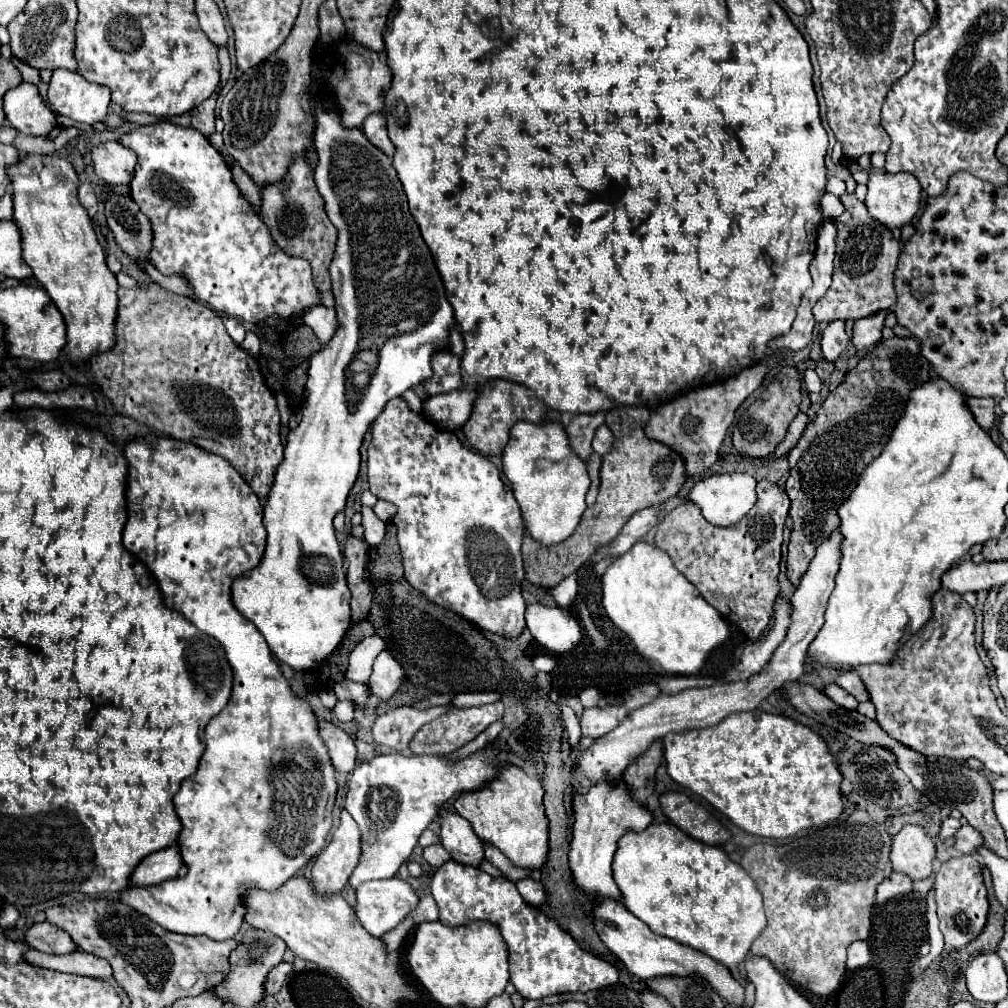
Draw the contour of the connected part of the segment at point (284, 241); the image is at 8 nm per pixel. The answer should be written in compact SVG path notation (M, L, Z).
M296 157L288 175L284 177L284 181L276 183L276 185L268 185L262 191L260 217L266 223L266 227L270 229L270 235L276 241L276 245L292 257L306 259L312 267L312 277L316 281L316 287L320 291L330 291L328 265L334 255L334 245L336 245L338 233L324 211L324 199L316 191L314 171L306 159Z

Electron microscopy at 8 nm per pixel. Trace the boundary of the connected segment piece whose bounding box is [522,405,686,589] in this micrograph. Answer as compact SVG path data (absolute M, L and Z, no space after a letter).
M614 407L606 413L606 425L614 433L614 445L612 451L602 457L602 469L600 469L600 491L596 497L596 503L592 507L586 507L582 513L580 525L574 531L572 537L562 541L560 545L542 547L538 543L532 543L528 535L524 535L522 541L522 557L524 557L524 571L526 581L554 589L564 577L570 577L576 573L576 569L604 545L610 545L616 537L622 525L628 523L628 519L646 507L664 503L670 497L676 497L680 487L686 483L686 469L682 459L668 449L662 443L650 441L644 435L644 425L650 417L648 407Z

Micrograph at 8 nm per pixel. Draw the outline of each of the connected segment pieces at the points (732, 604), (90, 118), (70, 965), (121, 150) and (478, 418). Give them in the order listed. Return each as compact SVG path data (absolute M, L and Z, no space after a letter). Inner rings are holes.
M758 481L756 485L758 501L752 507L752 511L736 525L732 527L714 527L710 525L702 513L700 507L688 503L678 505L674 511L670 511L656 531L656 547L666 551L670 559L674 561L676 569L702 593L702 597L720 611L724 619L738 625L748 639L758 639L772 617L772 605L778 597L778 573L780 573L780 547L782 547L782 529L788 517L790 499L784 493L784 489L772 485L770 481Z
M56 69L48 83L48 105L76 123L98 123L108 113L110 89L86 81L76 71Z
M80 949L70 955L46 955L40 951L28 951L24 955L24 959L32 965L40 965L40 967L48 967L48 969L64 971L64 973L88 975L88 977L96 977L96 979L110 979L112 977L112 967L108 965L108 961L98 959L98 957L84 953Z
M108 141L92 149L96 175L110 185L128 185L134 175L136 153L118 141Z
M488 379L478 385L474 409L470 419L462 425L462 433L466 435L466 441L474 451L482 453L484 457L494 457L502 455L512 425L516 425L518 421L544 423L544 417L546 417L546 405L530 389L506 379Z

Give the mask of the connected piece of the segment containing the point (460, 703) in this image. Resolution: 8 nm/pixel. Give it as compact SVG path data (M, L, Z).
M470 692L460 693L454 697L452 705L456 707L474 707L474 705L486 705L501 700L501 695L496 692Z

